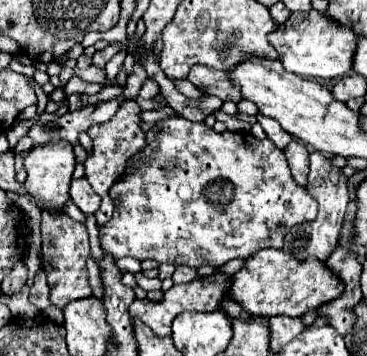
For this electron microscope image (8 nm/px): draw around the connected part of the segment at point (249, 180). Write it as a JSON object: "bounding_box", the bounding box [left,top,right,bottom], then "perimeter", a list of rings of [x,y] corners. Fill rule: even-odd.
{"bounding_box":[100,118,318,268],"perimeter":[[[166,118],[166,120],[156,122],[156,126],[146,134],[146,142],[148,142],[148,146],[142,152],[142,156],[138,156],[134,162],[128,164],[124,178],[120,182],[116,182],[110,190],[110,196],[112,196],[112,200],[118,202],[118,206],[114,210],[112,220],[100,228],[100,242],[102,242],[102,248],[108,254],[112,254],[114,258],[132,256],[136,260],[156,260],[160,264],[166,262],[172,266],[198,268],[202,264],[208,264],[212,268],[220,268],[232,258],[250,258],[254,252],[264,250],[264,248],[282,248],[282,240],[292,226],[316,220],[318,206],[316,206],[314,198],[308,194],[306,188],[302,188],[294,182],[294,178],[290,176],[290,168],[284,158],[284,152],[278,150],[270,140],[256,140],[252,134],[242,134],[242,132],[218,134],[212,128],[208,128],[204,122],[190,122],[186,118]]]}

